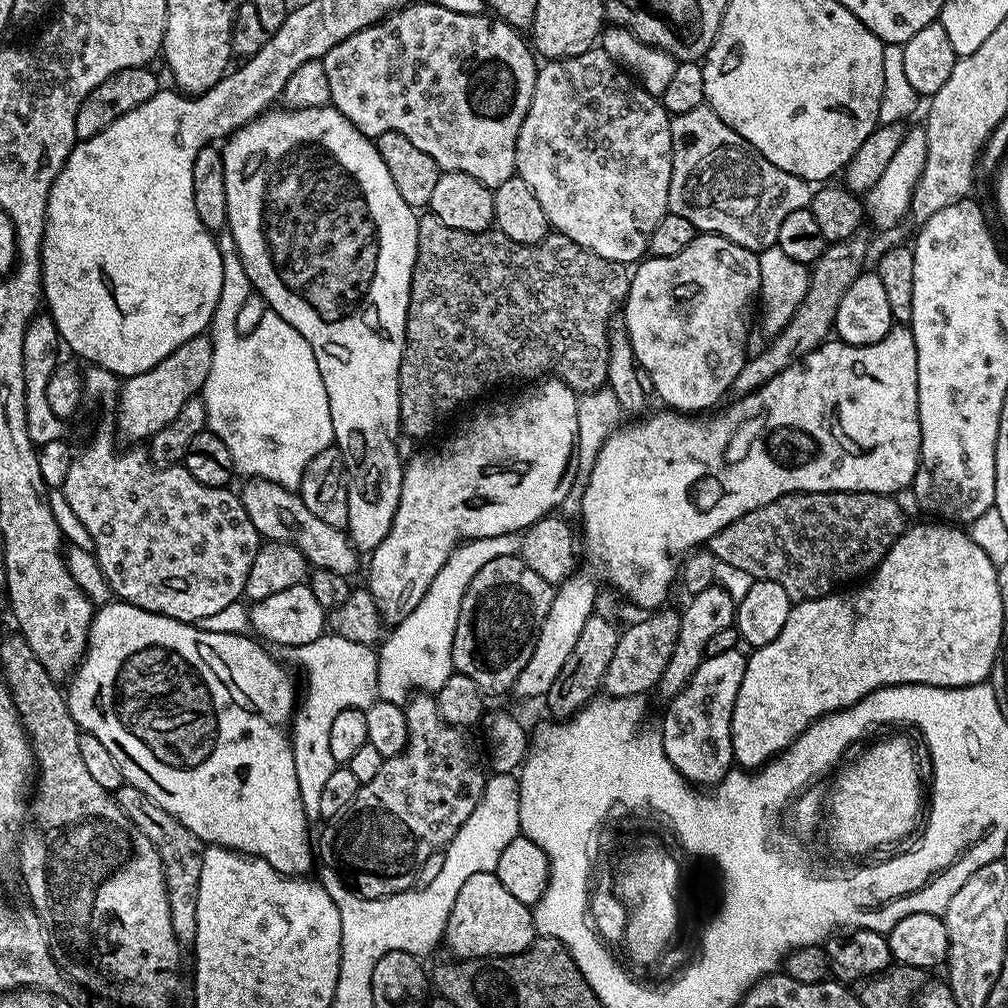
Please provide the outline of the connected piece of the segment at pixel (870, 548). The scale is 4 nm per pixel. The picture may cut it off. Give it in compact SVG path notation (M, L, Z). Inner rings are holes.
M791 492L774 502L766 502L766 506L758 506L758 510L750 510L750 514L742 514L742 518L730 522L718 534L711 536L708 539L706 548L707 551L716 555L717 561L732 563L737 568L746 570L746 573L752 575L754 580L778 582L782 586L782 590L786 590L786 594L793 602L822 598L823 596L829 596L831 592L837 591L841 586L851 585L853 582L867 577L880 567L882 558L888 553L890 546L894 546L896 539L906 530L904 508L896 500L899 499L895 495L878 492Z

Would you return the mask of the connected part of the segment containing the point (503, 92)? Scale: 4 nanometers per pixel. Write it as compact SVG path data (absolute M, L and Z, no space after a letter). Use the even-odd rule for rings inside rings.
M414 2L409 8L401 8L391 16L370 26L366 30L358 30L358 34L350 34L334 50L324 55L324 69L326 78L330 81L330 104L337 108L347 120L352 123L364 136L377 137L387 132L406 134L418 150L426 150L434 162L445 172L461 172L470 174L470 178L478 178L490 189L496 189L512 176L516 175L516 147L518 146L518 130L522 130L522 122L530 110L530 102L534 98L534 86L538 71L538 60L530 47L529 41L524 40L519 31L505 20L493 18L488 14L475 16L474 14L458 14L454 10L445 10L442 6L434 6L430 2Z

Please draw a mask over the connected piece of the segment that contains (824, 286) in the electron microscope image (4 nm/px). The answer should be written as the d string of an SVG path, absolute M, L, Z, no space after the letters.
M857 234L846 238L837 244L829 244L828 248L811 265L809 289L806 290L802 304L786 327L777 335L767 341L768 345L760 353L749 355L745 360L738 378L734 378L731 391L737 397L747 396L748 393L761 388L770 378L774 378L782 370L799 362L806 354L820 347L829 339L833 331L836 315L838 314L838 302L842 302L842 294L854 286L854 278L858 278L865 271L868 260L868 240L864 234Z

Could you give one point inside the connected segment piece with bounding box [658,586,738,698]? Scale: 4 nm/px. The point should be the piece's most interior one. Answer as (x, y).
(712, 610)

